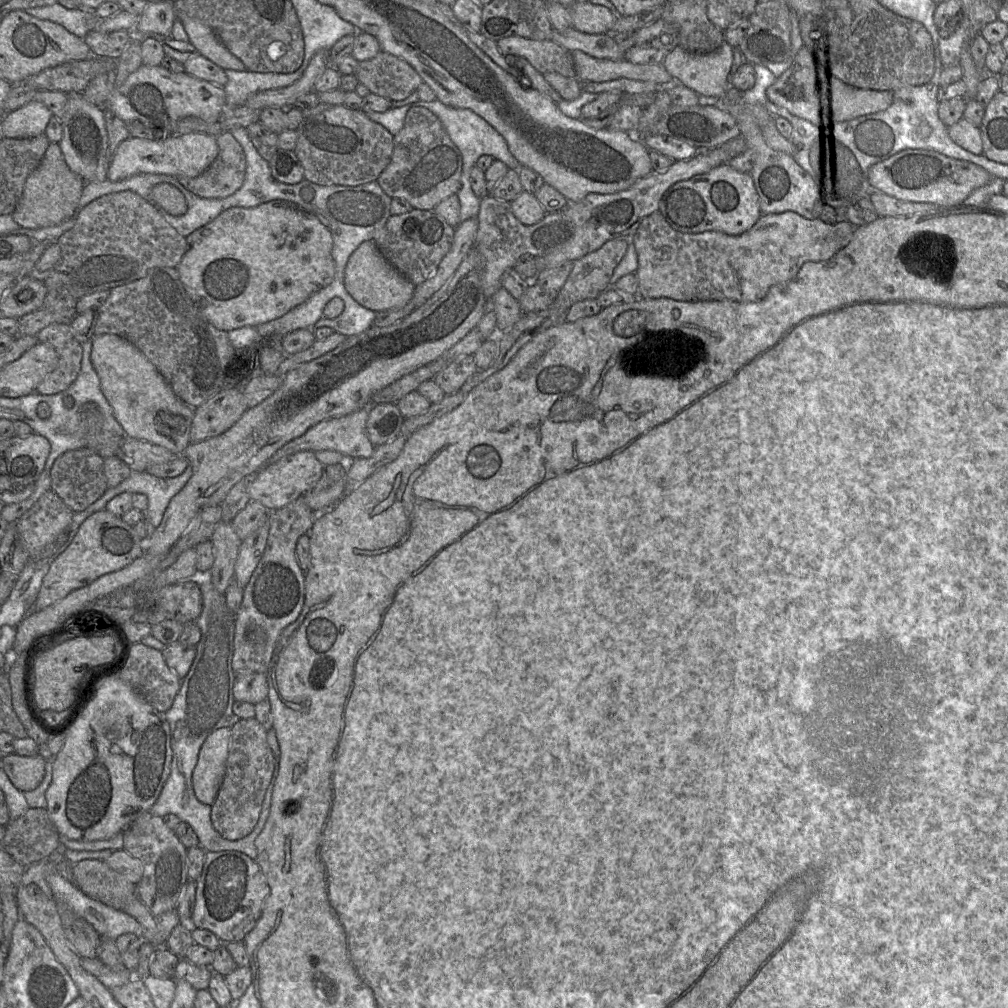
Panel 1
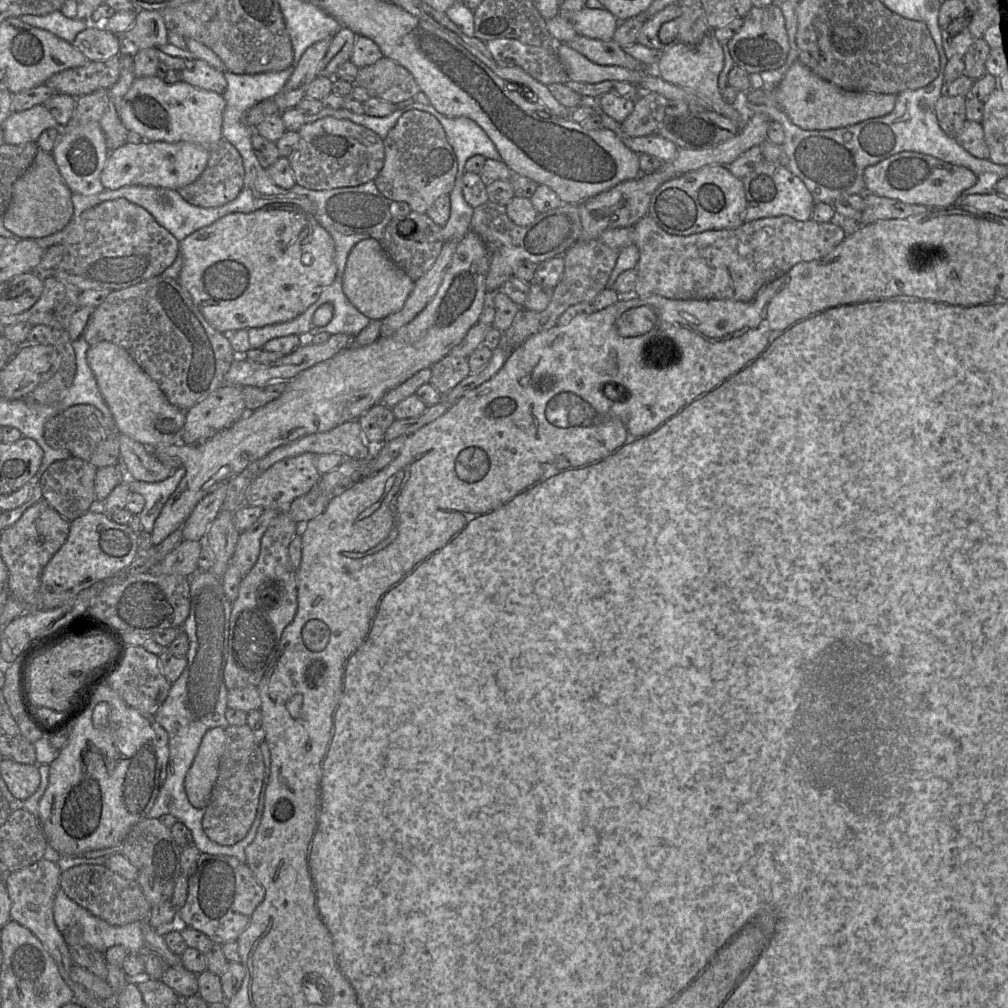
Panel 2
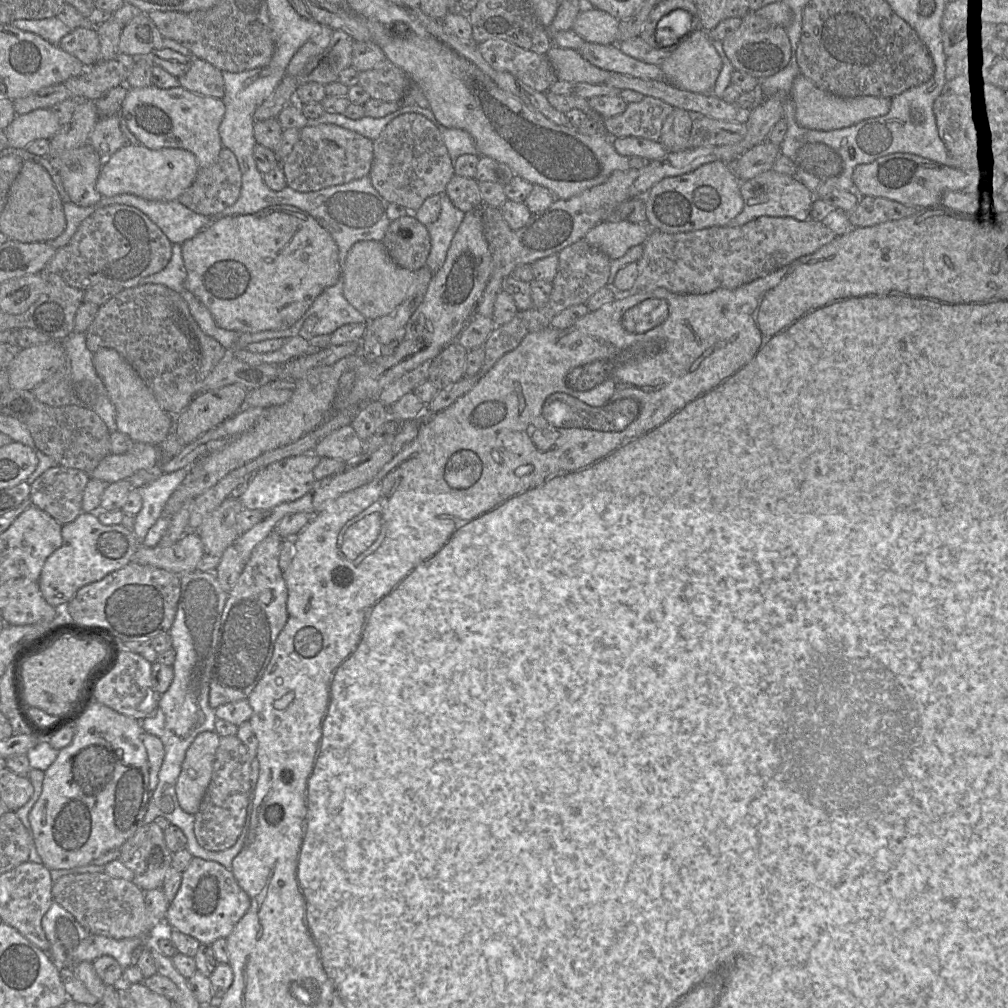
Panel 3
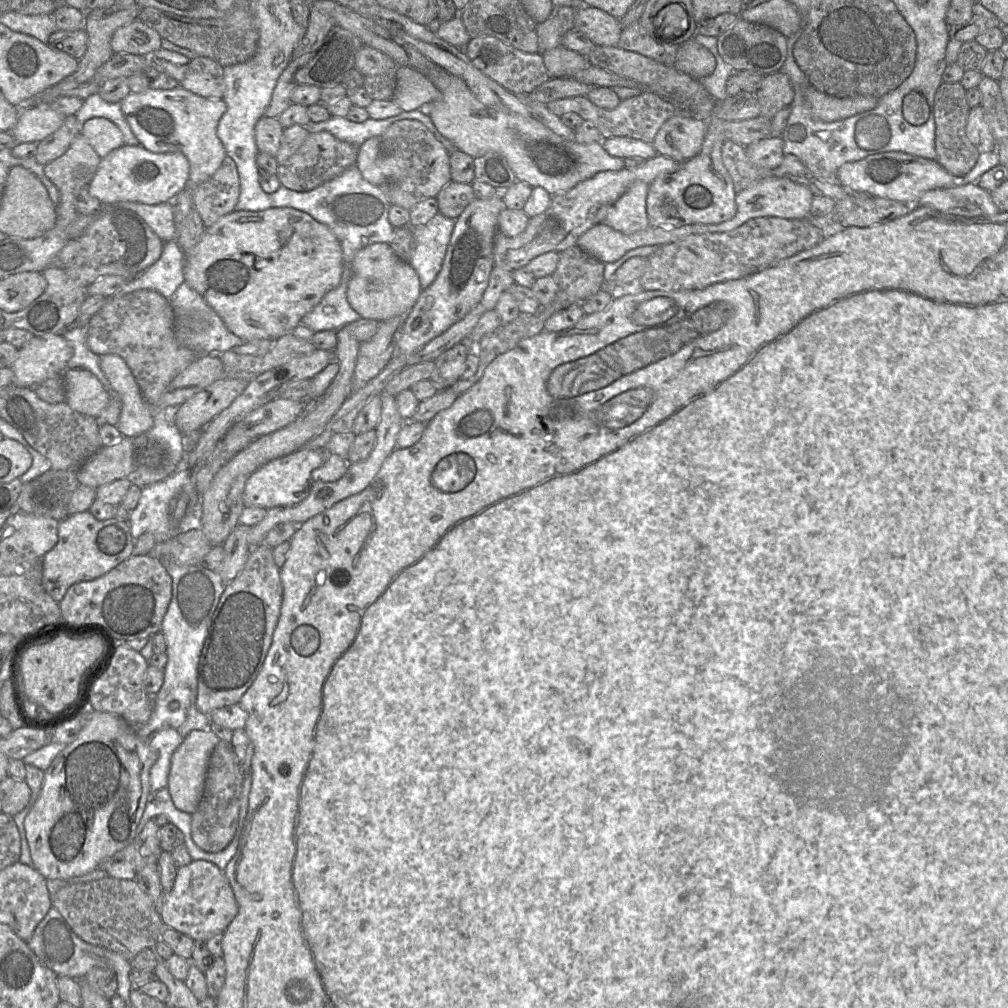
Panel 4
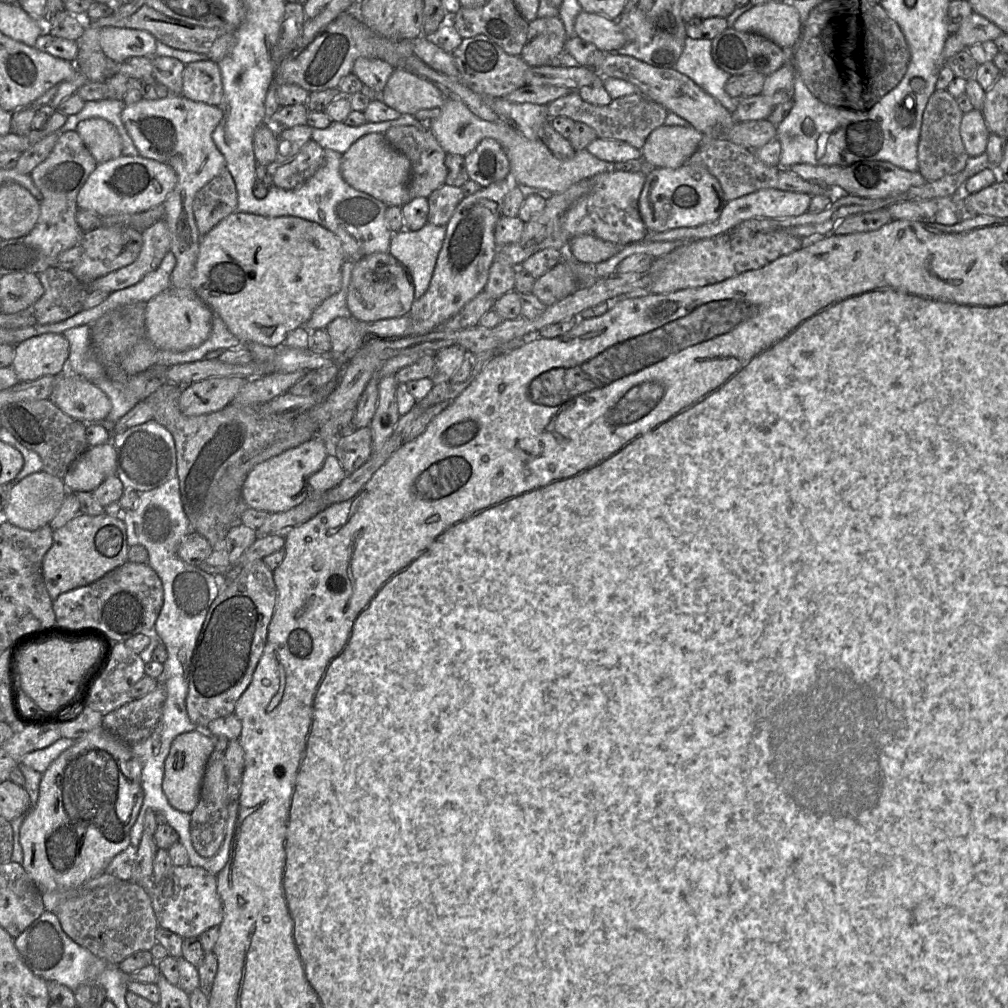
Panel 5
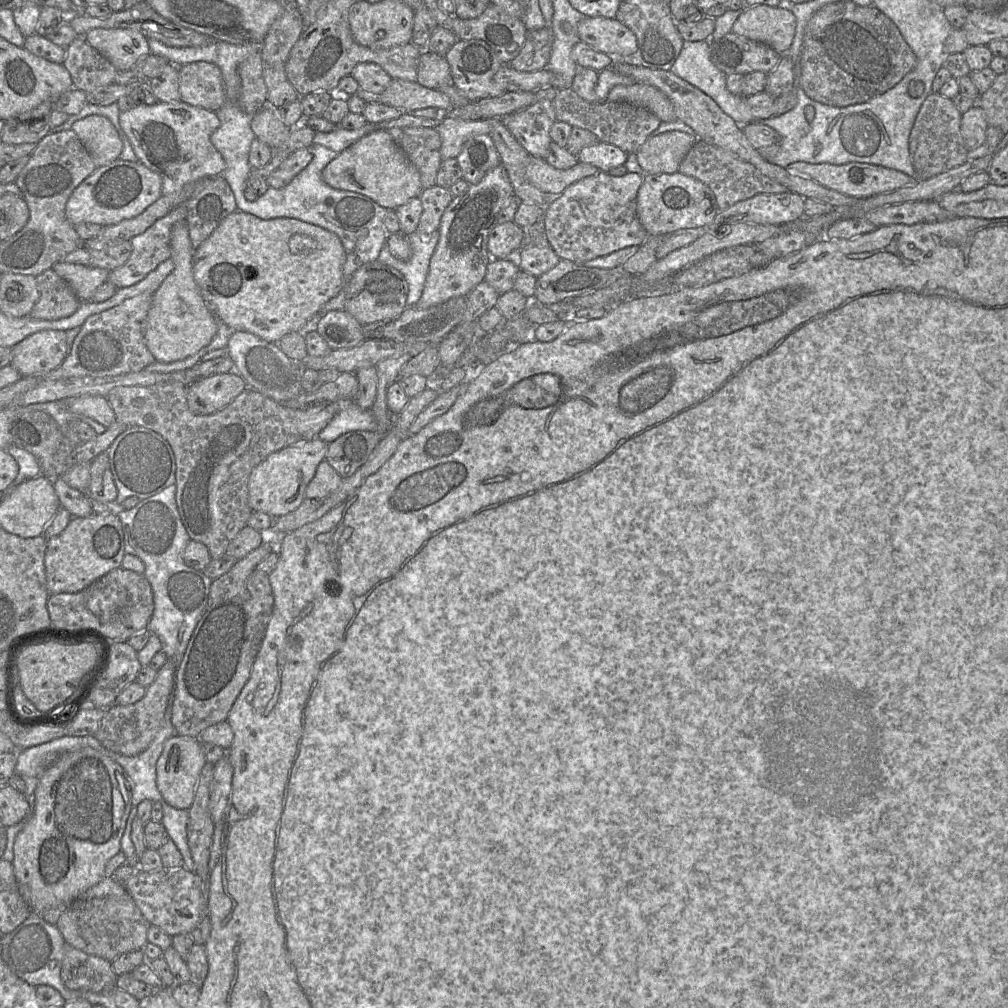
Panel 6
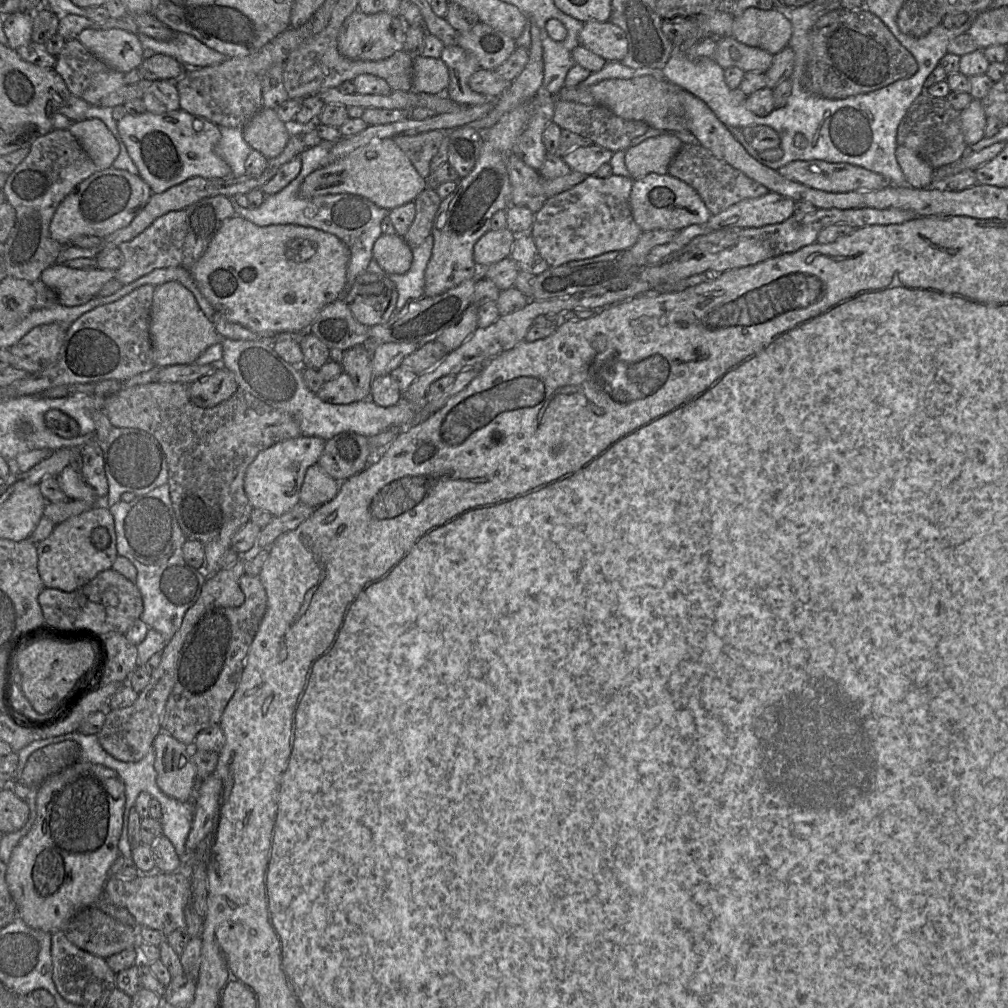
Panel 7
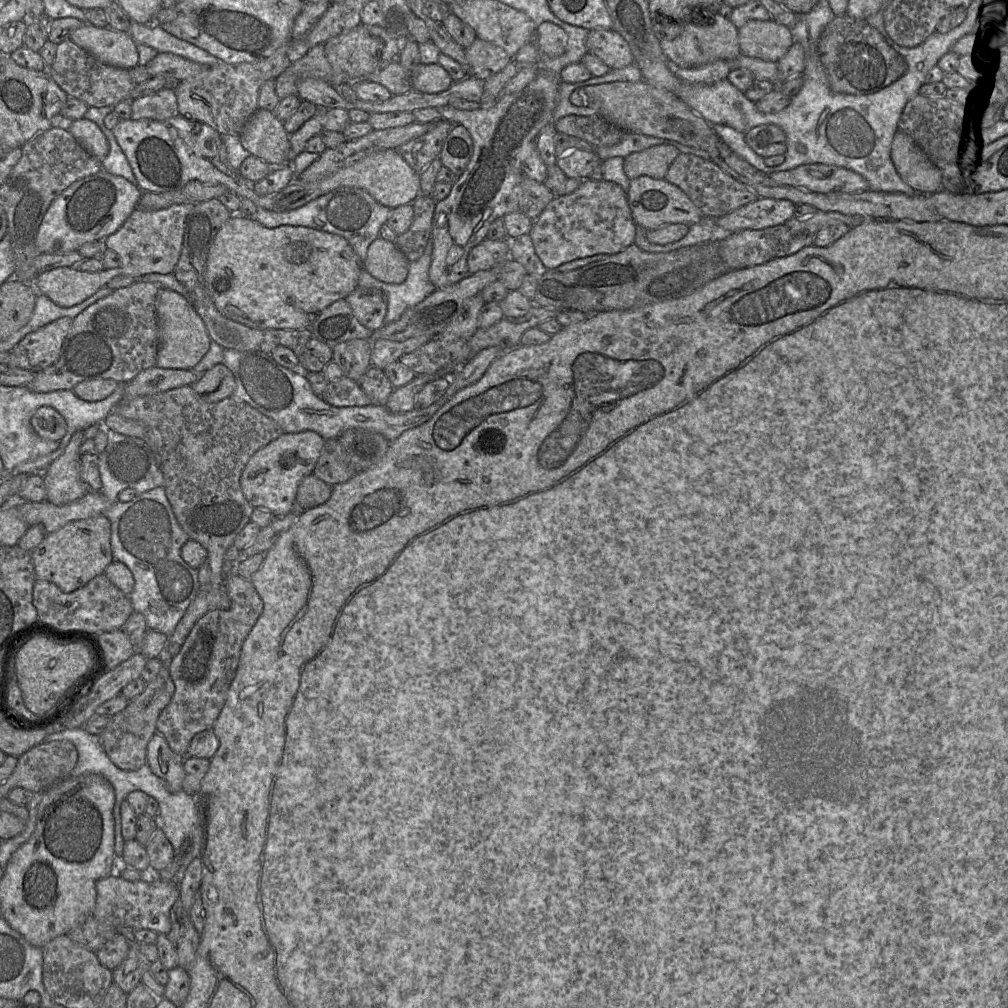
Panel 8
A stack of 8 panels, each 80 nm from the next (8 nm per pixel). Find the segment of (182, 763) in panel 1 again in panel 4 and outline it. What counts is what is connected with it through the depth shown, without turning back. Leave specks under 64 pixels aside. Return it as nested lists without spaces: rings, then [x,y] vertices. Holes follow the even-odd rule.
[[[160,561],[172,579],[172,597],[163,618],[161,632],[166,639],[167,664],[164,668],[164,681],[160,690],[153,696],[153,710],[149,720],[136,729],[137,735],[158,752],[158,758],[150,769],[150,791],[148,800],[136,829],[140,833],[145,824],[155,816],[163,814],[168,822],[176,825],[184,835],[192,860],[205,860],[225,870],[235,855],[242,828],[237,828],[233,840],[222,851],[210,853],[200,849],[192,839],[192,814],[180,811],[174,805],[169,789],[168,775],[171,757],[185,737],[192,730],[211,730],[210,715],[197,709],[197,671],[203,645],[208,633],[211,618],[219,603],[226,584],[220,576],[199,565],[182,566],[173,561]]]

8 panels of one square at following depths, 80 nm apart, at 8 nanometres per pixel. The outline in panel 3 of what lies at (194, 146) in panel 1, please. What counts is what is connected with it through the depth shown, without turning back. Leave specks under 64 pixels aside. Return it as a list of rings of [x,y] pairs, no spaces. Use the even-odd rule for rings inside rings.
[[[127,143],[104,160],[96,189],[103,197],[131,194],[151,201],[174,201],[191,186],[199,171],[195,155],[185,149],[152,150],[140,143]]]

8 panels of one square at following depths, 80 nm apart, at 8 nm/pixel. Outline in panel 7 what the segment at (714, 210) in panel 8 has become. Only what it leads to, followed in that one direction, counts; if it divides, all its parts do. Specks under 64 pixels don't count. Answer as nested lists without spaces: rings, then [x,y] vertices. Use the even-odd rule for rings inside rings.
[[[684,144],[671,162],[668,175],[691,186],[701,197],[711,215],[716,215],[745,199],[757,198],[769,193],[765,186],[750,179],[726,162],[717,159],[700,144]]]

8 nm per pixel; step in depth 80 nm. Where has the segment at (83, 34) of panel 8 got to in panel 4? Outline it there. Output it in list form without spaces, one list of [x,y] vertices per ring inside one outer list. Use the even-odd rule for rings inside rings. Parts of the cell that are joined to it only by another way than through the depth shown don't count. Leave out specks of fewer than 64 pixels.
[[[138,17],[118,28],[111,39],[111,48],[114,54],[128,53],[150,56],[162,49],[162,37],[151,26]]]

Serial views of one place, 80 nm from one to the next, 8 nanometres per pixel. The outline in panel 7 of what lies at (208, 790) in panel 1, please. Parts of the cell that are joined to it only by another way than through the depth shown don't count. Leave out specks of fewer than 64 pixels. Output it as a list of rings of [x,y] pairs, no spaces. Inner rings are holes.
[[[165,731],[153,742],[154,768],[160,790],[180,802],[193,801],[196,791],[196,767],[193,762],[193,746],[187,746]]]

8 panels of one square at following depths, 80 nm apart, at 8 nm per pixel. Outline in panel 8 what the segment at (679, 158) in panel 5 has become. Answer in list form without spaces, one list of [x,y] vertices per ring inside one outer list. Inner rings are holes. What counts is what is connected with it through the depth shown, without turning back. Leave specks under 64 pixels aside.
[[[673,145],[652,146],[626,156],[623,170],[629,179],[640,176],[662,179],[678,154],[679,150]]]

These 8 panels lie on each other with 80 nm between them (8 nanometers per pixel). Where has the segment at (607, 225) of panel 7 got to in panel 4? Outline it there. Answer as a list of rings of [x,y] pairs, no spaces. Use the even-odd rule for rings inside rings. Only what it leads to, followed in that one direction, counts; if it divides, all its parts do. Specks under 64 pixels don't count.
[[[636,181],[608,207],[601,223],[623,234],[633,234],[649,226],[646,212],[648,187]]]

